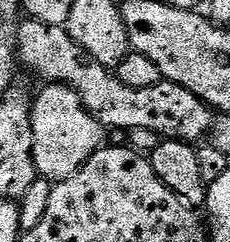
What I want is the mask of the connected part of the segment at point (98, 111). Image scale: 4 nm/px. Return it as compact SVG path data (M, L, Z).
M22 21L17 27L17 56L20 65L38 74L42 83L70 86L87 112L91 112L91 116L110 131L146 130L149 134L161 134L157 136L162 139L174 138L197 144L208 135L213 124L214 111L199 100L195 92L187 92L187 88L179 84L162 80L151 88L127 88L127 84L123 84L110 67L99 64L87 51L79 48L64 26Z

